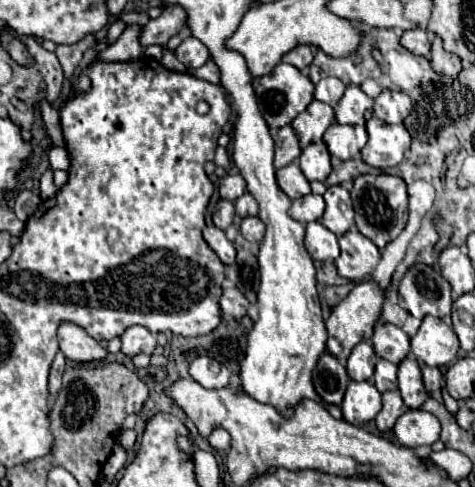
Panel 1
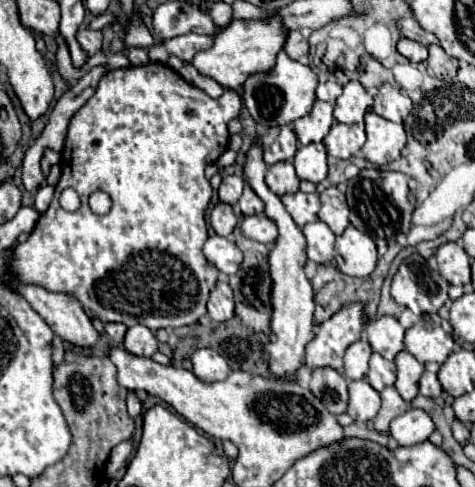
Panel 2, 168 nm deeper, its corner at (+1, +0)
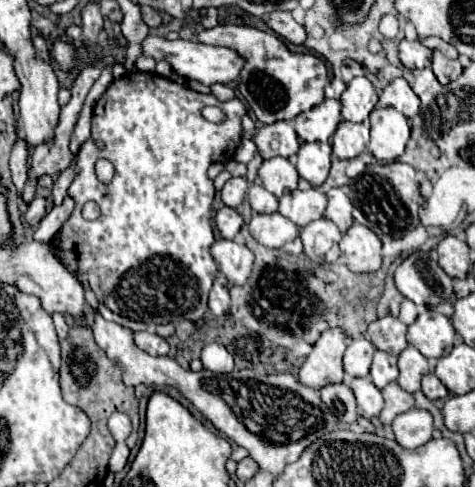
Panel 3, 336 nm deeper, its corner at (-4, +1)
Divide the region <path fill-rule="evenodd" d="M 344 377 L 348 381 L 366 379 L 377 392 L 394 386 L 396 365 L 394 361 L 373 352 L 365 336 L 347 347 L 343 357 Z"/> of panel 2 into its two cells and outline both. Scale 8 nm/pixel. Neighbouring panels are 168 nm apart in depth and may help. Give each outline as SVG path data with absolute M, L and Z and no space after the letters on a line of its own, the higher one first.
M365 336L350 344L343 357L344 377L348 381L366 379L372 353L373 349L371 349Z
M373 352L368 364L369 371L367 371L366 380L373 389L381 392L386 387L395 385L396 365L394 361L387 360L377 355L377 352Z

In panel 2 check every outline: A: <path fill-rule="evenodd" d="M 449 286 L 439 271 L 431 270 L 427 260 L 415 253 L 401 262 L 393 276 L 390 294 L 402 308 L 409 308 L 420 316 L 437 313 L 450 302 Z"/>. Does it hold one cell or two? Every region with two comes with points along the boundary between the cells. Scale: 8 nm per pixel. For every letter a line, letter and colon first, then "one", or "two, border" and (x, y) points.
A: one

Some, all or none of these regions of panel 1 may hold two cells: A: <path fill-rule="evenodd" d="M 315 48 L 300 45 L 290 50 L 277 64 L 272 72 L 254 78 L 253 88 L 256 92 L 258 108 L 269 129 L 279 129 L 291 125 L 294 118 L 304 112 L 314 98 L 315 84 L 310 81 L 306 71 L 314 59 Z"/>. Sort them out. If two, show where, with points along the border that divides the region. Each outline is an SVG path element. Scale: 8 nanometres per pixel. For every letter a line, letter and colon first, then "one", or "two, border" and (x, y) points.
A: two, border (281, 61), (290, 63), (305, 72)

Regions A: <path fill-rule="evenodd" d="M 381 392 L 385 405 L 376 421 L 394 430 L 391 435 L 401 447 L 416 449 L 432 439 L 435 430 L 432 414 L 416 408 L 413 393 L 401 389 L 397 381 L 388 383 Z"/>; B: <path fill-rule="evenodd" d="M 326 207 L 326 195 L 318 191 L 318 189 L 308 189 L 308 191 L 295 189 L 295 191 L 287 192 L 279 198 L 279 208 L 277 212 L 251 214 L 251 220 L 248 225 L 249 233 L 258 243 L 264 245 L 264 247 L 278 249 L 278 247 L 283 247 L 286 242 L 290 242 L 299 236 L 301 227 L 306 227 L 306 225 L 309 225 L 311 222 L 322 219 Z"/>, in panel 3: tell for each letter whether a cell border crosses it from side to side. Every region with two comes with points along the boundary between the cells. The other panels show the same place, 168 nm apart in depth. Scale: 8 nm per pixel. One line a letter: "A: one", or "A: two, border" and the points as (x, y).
A: two, border (414, 405), (412, 408), (400, 413), (389, 427)
B: two, border (276, 212), (289, 218), (299, 228)

